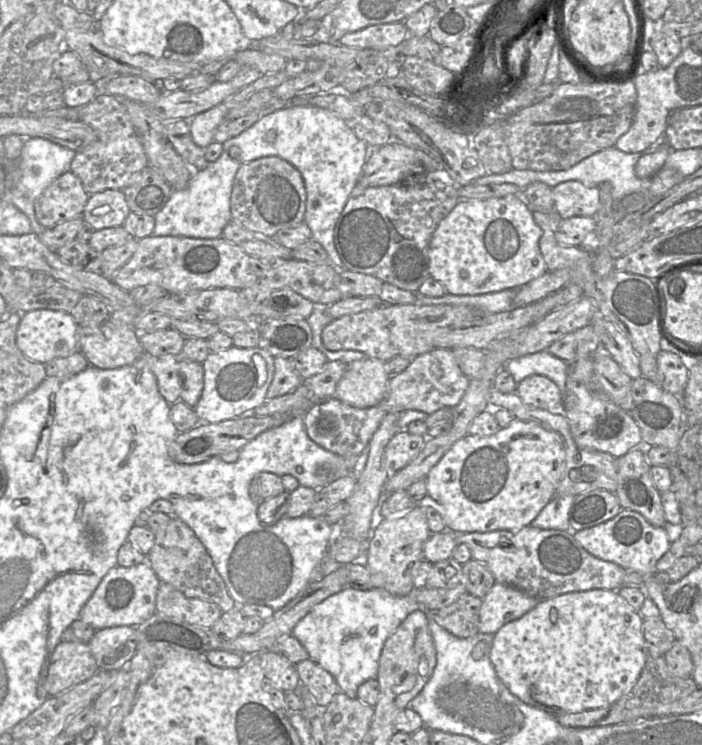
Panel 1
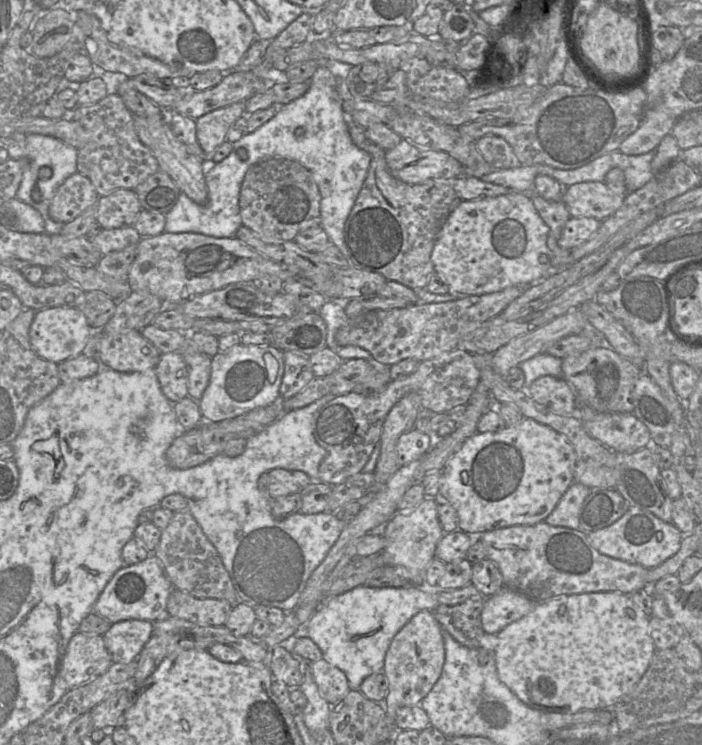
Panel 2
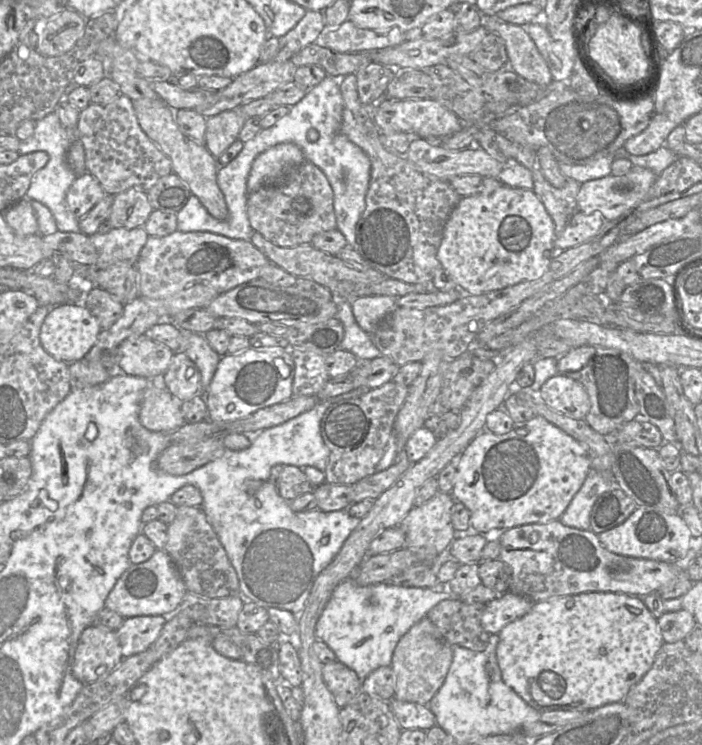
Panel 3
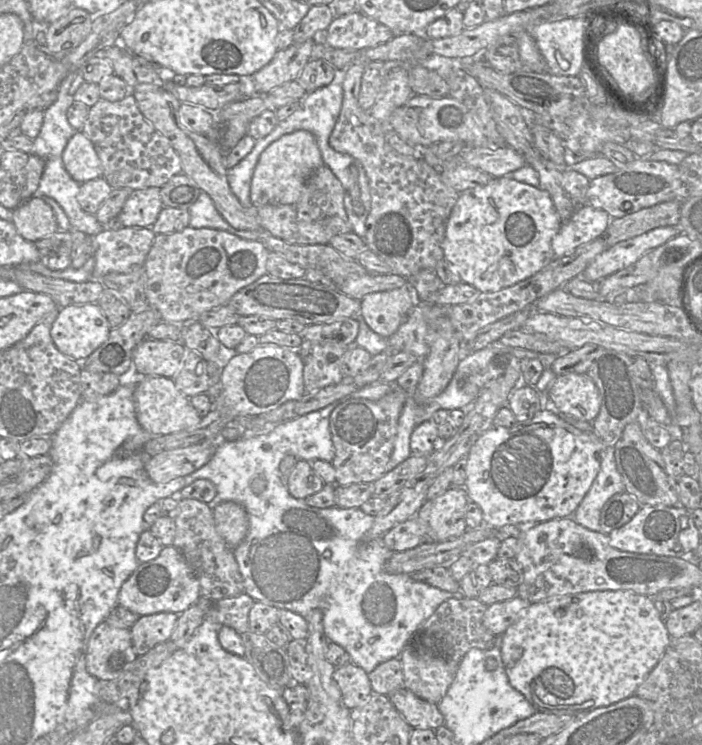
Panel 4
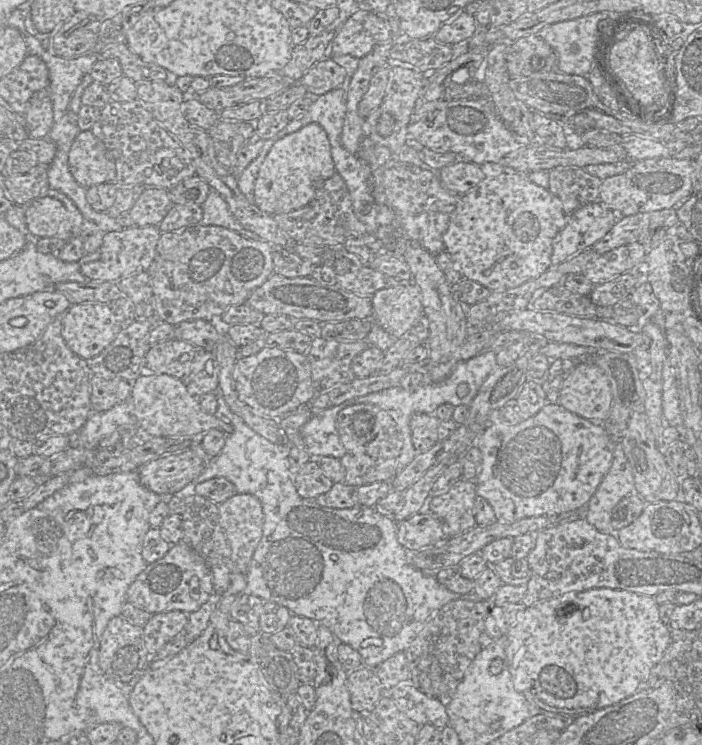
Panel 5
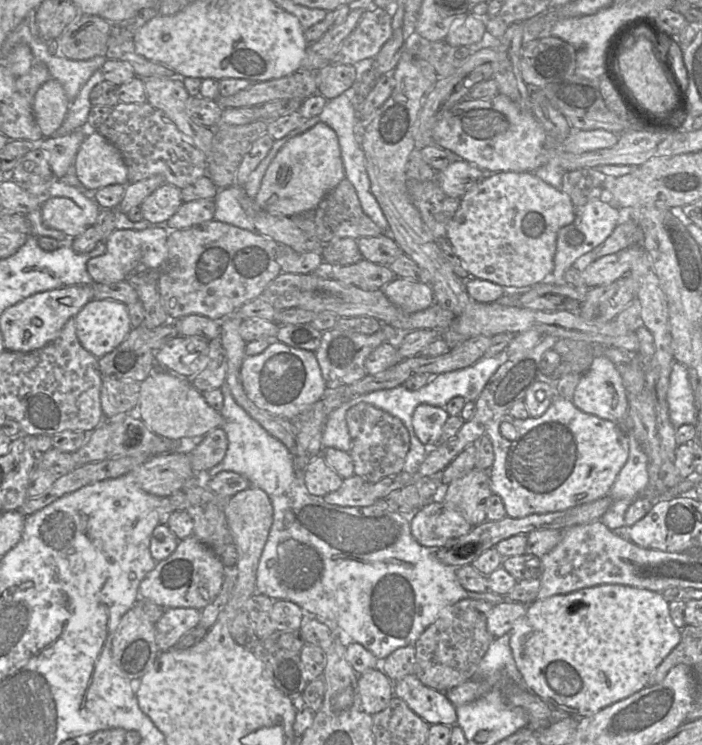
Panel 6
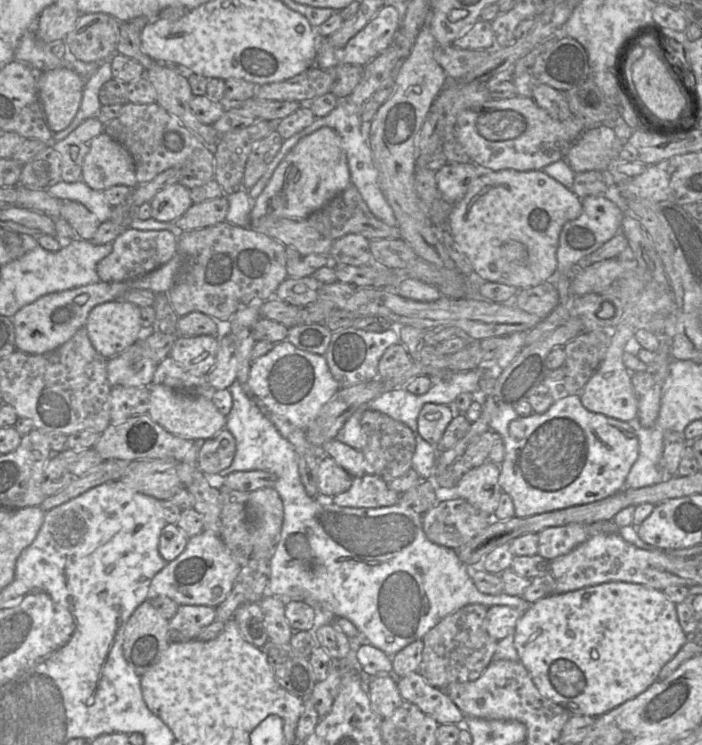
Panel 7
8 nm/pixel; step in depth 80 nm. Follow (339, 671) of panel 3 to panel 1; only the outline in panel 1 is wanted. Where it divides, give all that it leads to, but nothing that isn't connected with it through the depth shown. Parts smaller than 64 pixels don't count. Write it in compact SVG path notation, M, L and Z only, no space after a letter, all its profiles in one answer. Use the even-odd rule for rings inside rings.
M311 659L298 662L295 667L301 686L311 692L319 706L326 707L341 692L334 676Z

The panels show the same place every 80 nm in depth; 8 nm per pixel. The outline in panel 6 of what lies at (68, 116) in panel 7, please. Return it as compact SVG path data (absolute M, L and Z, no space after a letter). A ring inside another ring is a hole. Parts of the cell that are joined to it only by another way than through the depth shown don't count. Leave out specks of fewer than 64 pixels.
M53 78L37 90L32 109L43 137L52 136L61 127L70 103L62 85Z

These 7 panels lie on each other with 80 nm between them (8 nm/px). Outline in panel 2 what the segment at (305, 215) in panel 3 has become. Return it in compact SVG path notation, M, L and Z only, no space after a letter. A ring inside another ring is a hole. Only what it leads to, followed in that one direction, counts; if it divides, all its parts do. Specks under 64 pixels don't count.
M272 157L252 165L240 188L242 226L266 242L293 241L302 231L320 227L321 195L311 172L301 163Z

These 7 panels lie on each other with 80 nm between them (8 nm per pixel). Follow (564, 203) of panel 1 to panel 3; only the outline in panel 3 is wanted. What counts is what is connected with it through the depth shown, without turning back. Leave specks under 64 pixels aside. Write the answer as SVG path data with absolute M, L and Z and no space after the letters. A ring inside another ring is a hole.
M633 166L627 174L622 176L610 174L603 178L584 182L577 195L578 211L586 214L599 211L607 221L625 218L644 200L657 176L650 169Z

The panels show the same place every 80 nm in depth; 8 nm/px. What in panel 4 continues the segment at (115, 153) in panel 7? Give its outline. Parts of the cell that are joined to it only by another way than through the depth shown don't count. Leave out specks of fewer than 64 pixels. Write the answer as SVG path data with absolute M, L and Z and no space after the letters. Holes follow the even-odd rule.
M77 131L64 149L62 160L68 174L78 183L103 177L101 160L93 143Z

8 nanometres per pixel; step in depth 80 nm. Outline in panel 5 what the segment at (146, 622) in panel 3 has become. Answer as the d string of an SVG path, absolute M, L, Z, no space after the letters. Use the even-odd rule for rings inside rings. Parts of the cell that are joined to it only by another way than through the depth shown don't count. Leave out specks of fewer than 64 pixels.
M161 611L153 613L143 626L145 646L149 654L158 652L169 640L183 631L189 614L183 611Z

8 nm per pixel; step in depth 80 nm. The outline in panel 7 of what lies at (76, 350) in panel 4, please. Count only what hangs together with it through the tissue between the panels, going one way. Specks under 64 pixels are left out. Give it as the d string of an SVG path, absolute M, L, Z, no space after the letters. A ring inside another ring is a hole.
M122 300L95 306L84 327L95 350L107 359L123 352L143 336L140 308Z

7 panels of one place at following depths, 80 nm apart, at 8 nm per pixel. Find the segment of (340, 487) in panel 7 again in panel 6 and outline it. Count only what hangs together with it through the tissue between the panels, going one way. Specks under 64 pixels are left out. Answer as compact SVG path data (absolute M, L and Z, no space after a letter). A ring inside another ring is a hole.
M321 455L311 460L303 476L303 482L309 494L319 497L338 490L343 481L343 478L326 463Z

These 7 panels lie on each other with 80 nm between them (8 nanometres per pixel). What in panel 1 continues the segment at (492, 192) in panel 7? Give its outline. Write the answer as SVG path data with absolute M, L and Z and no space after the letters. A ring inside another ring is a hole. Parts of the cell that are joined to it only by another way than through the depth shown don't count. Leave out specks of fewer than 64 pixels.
M511 194L504 197L488 198L488 199L469 199L459 200L450 213L440 221L435 231L433 232L429 247L429 276L439 281L445 288L447 294L452 295L482 295L494 292L500 292L506 289L519 289L529 282L539 278L546 273L547 266L539 248L539 240L542 236L542 229L534 220L533 212L519 194Z

